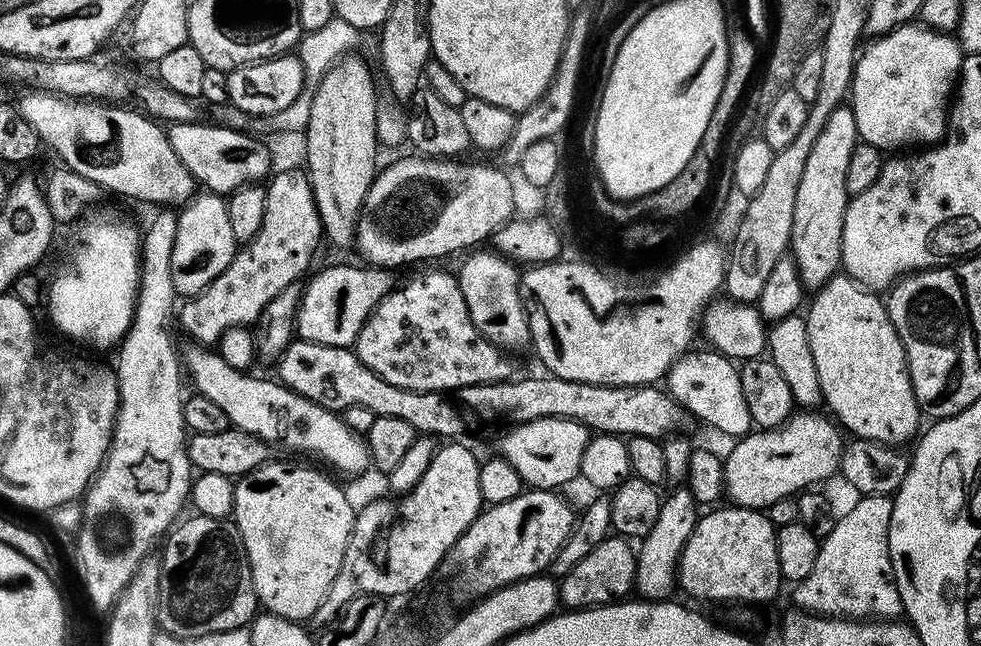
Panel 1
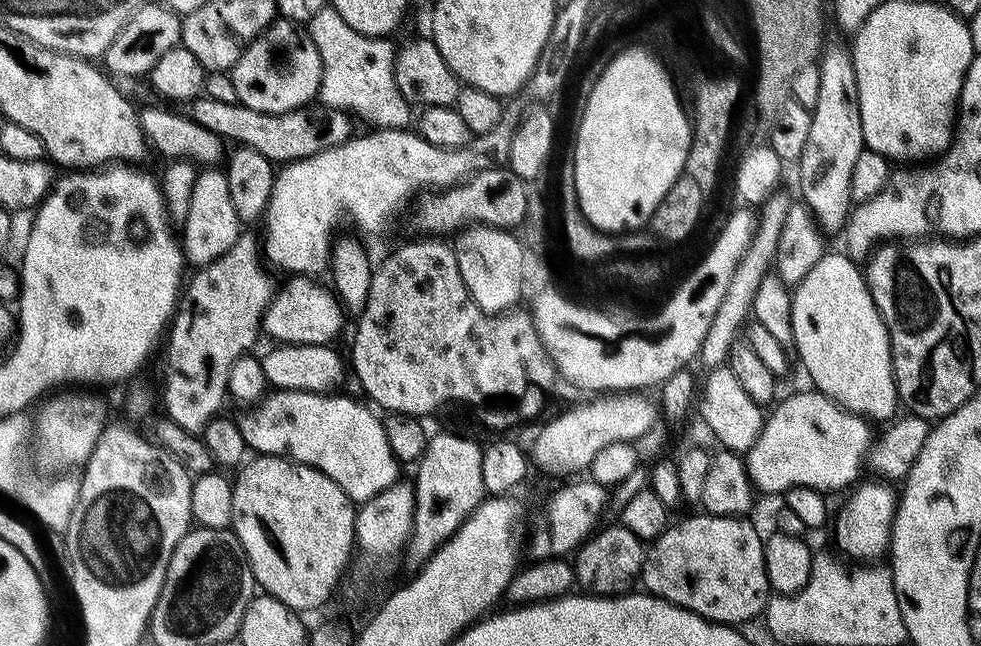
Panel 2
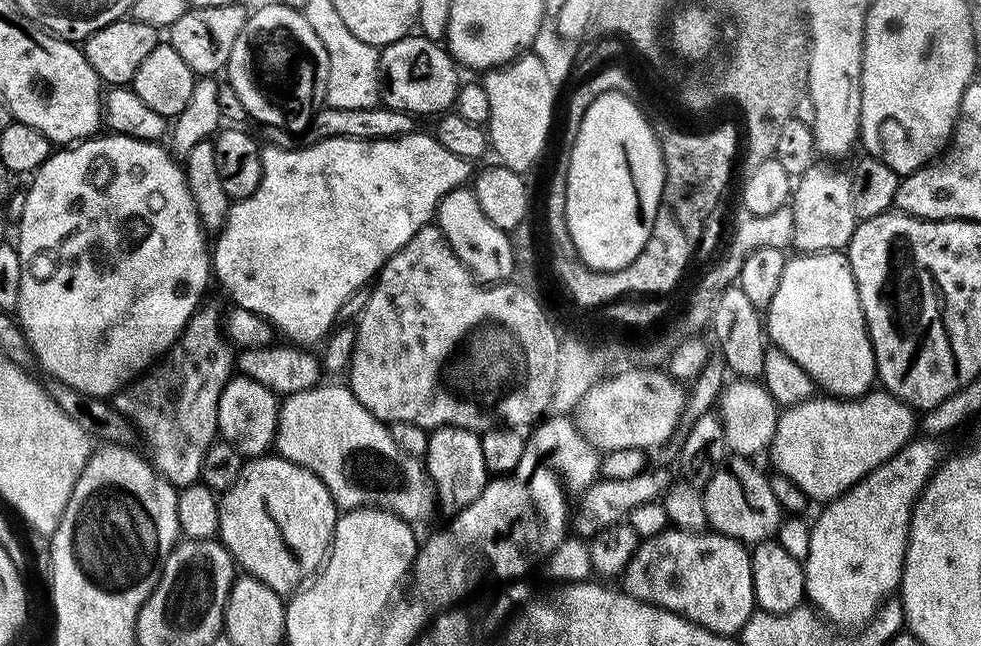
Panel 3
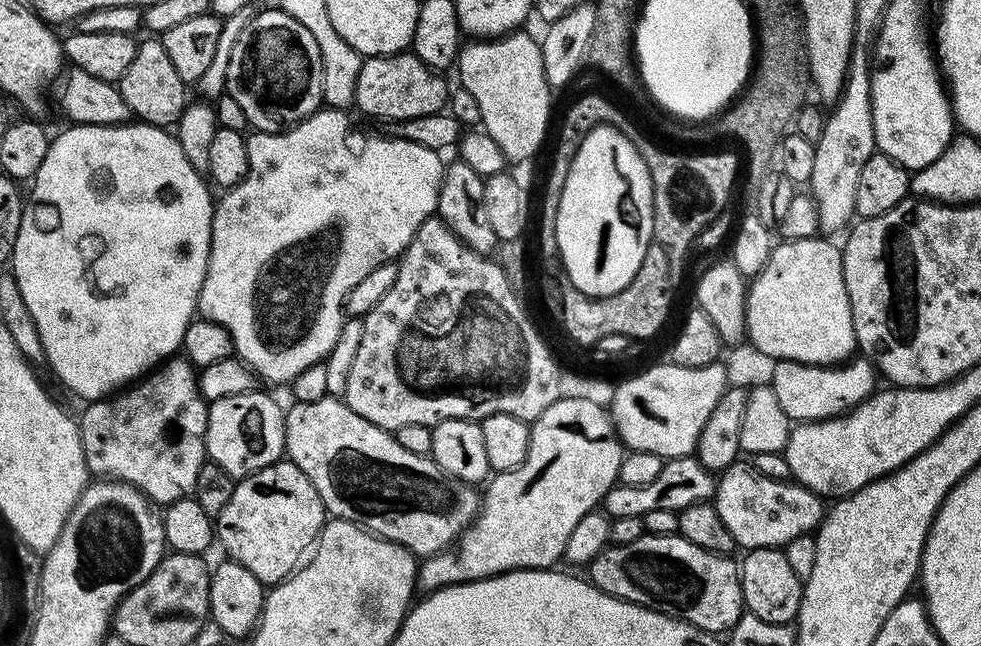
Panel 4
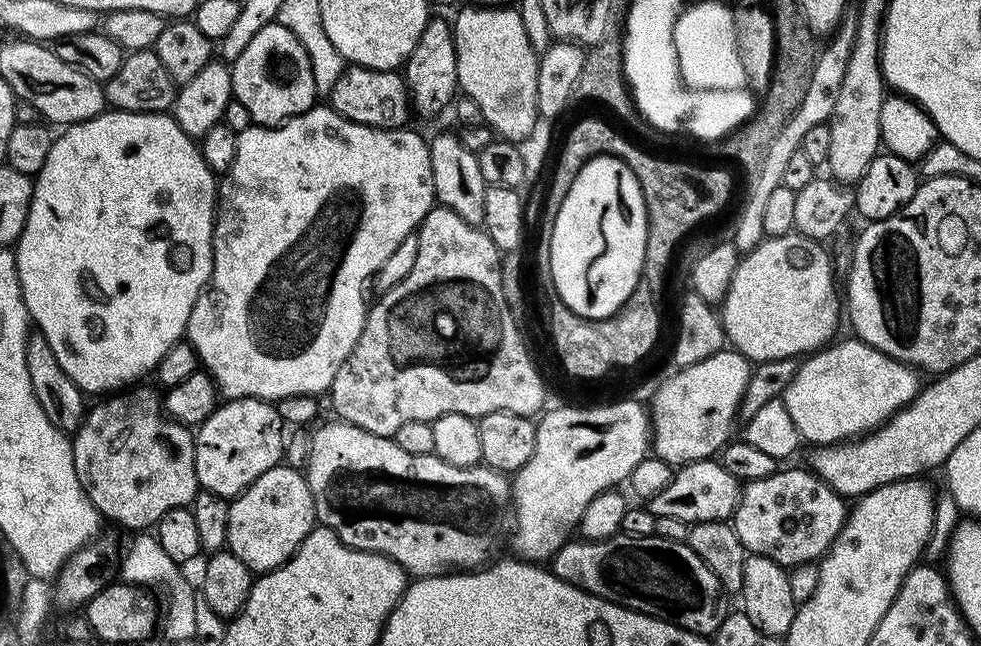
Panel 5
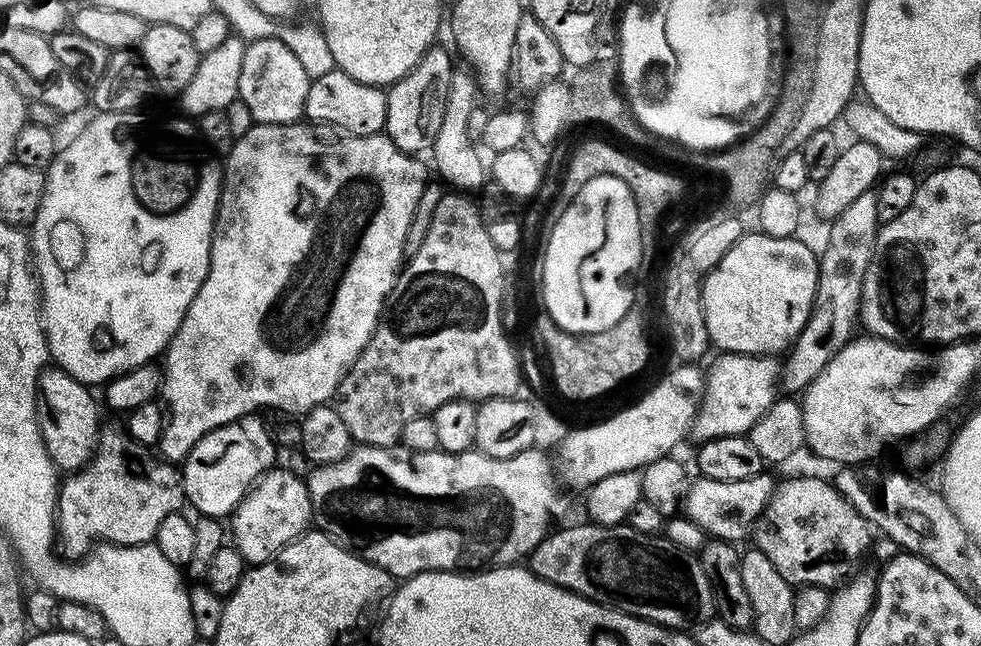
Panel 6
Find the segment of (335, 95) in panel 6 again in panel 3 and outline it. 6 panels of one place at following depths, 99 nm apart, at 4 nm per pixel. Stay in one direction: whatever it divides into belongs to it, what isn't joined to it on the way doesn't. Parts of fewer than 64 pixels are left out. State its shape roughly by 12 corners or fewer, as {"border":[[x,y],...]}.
{"border":[[421,34],[380,52],[383,103],[447,113],[462,83],[443,43]]}

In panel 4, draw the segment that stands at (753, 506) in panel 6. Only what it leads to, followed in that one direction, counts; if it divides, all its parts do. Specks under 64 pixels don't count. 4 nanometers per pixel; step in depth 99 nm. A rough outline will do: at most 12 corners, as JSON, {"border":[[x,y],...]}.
{"border":[[695,455],[665,459],[646,486],[617,483],[602,508],[612,520],[650,510],[678,514],[709,503],[717,477]]}

